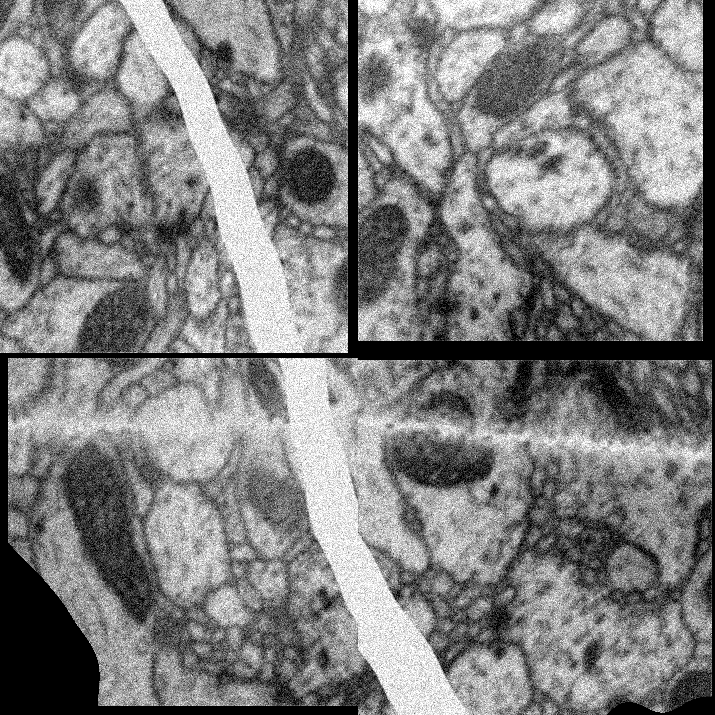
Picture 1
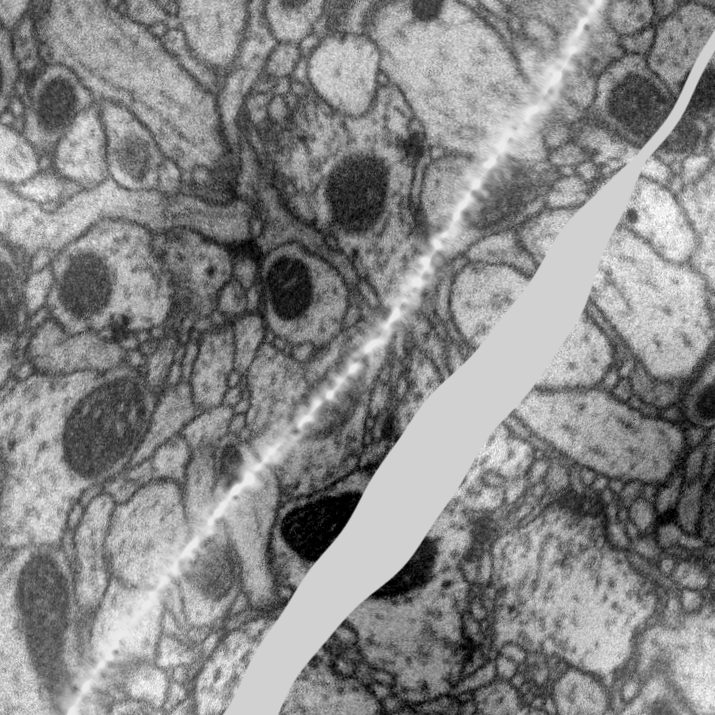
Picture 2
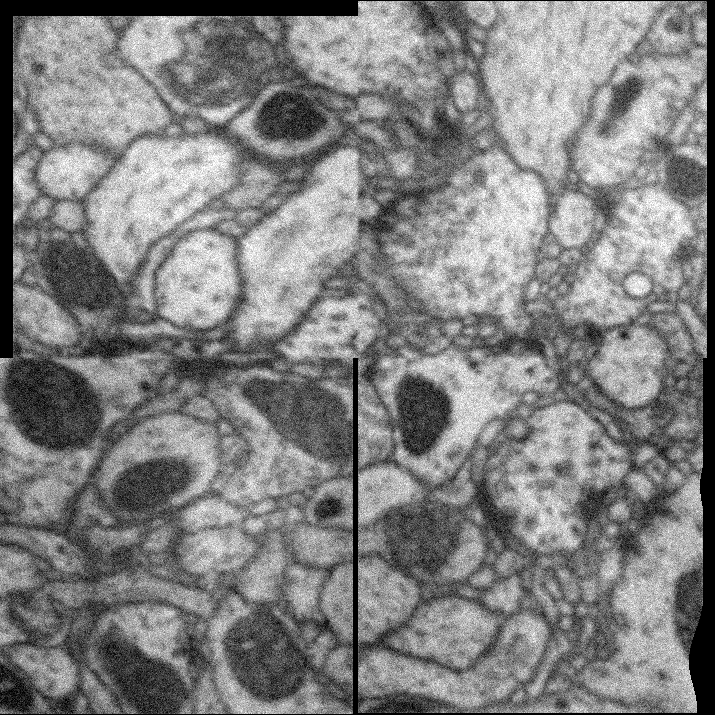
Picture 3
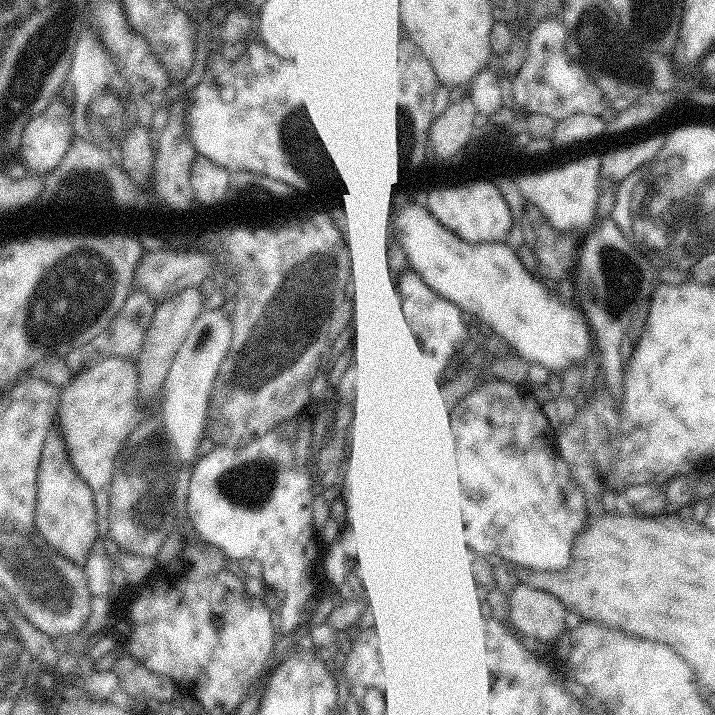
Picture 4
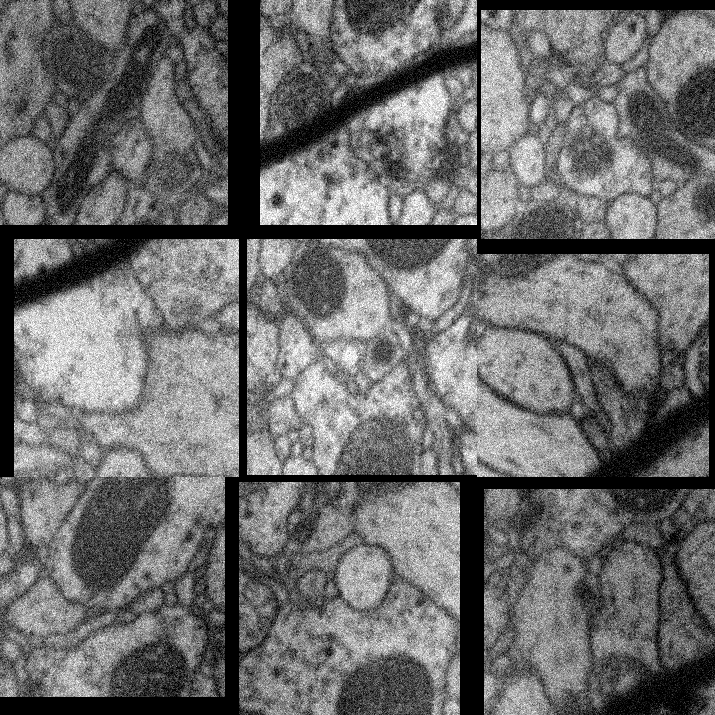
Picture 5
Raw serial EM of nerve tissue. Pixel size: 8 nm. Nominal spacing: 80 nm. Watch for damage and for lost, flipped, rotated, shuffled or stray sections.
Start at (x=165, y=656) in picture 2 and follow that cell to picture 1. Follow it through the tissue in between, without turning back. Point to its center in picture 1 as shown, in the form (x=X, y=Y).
(x=270, y=577)

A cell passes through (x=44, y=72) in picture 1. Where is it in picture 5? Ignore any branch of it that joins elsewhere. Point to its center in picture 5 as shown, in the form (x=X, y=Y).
(x=25, y=165)

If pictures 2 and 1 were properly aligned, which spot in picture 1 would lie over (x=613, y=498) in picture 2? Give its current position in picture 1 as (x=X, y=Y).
(x=630, y=367)

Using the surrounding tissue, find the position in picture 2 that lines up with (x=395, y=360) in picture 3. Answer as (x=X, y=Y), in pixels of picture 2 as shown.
(x=444, y=534)

